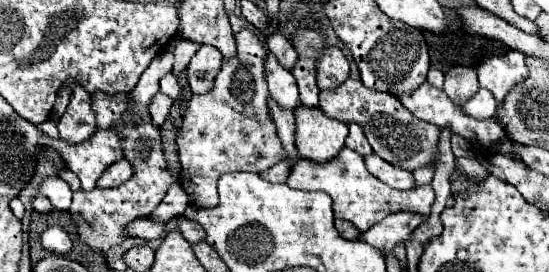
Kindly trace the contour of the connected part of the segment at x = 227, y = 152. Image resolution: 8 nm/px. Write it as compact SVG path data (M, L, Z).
M242 29L236 35L236 47L236 57L222 65L220 73L214 79L212 91L192 95L176 139L182 165L180 183L190 195L190 203L198 207L214 207L218 203L216 181L220 175L230 171L260 173L286 159L282 143L276 135L276 127L268 117L266 107L266 51L258 37L248 29Z

